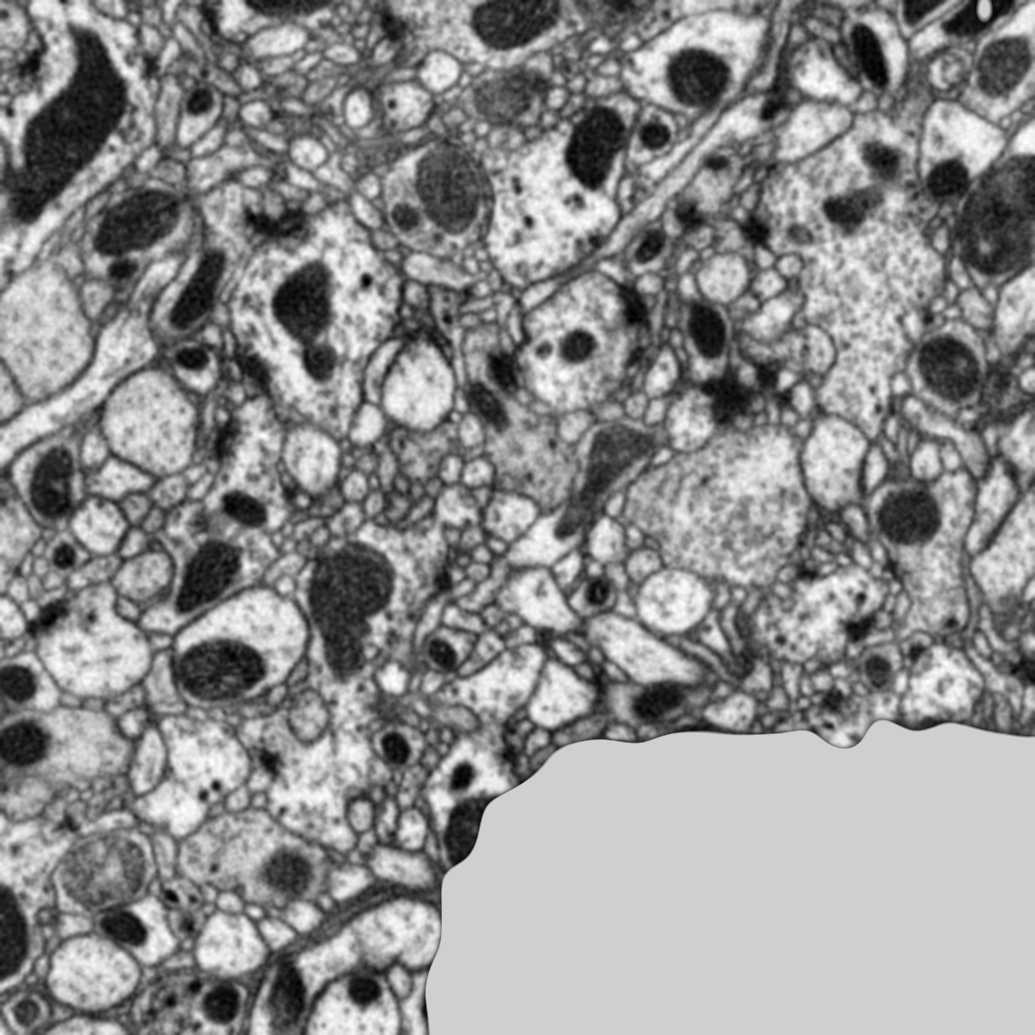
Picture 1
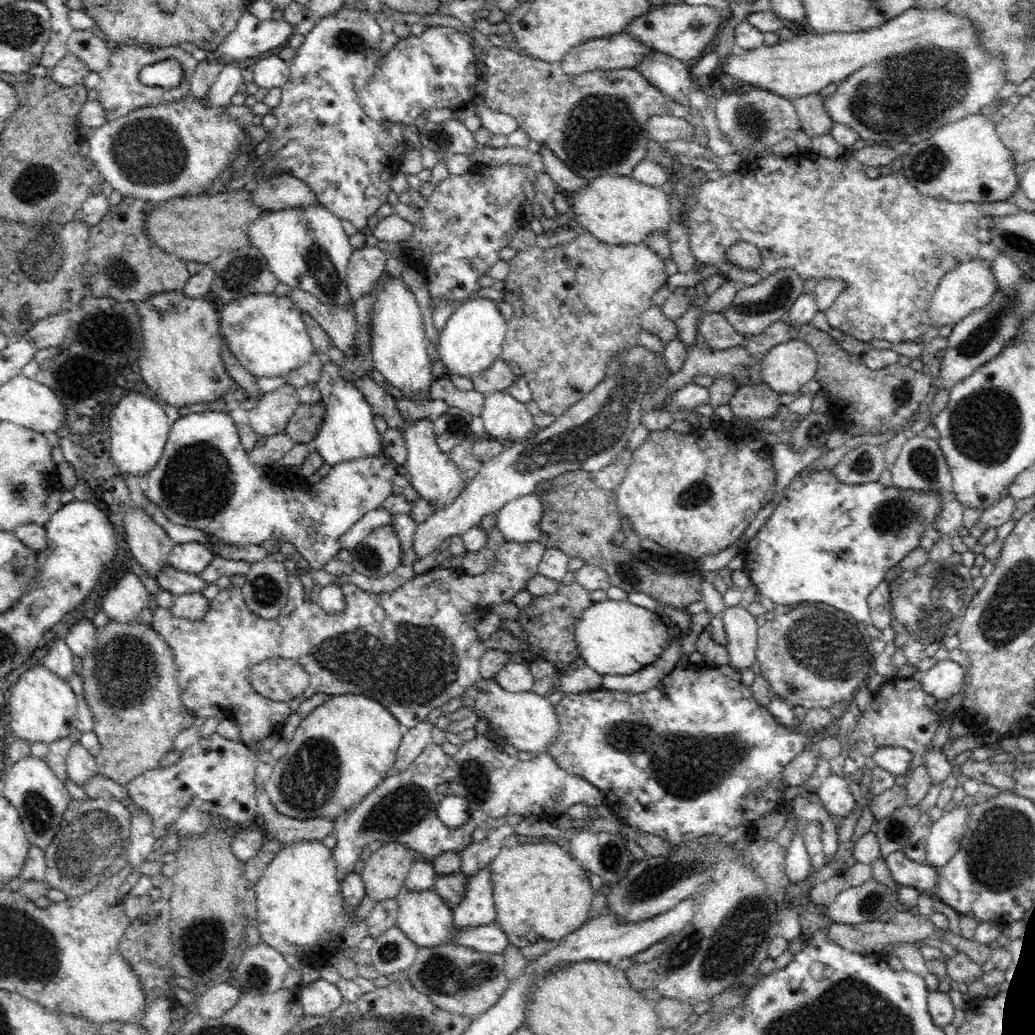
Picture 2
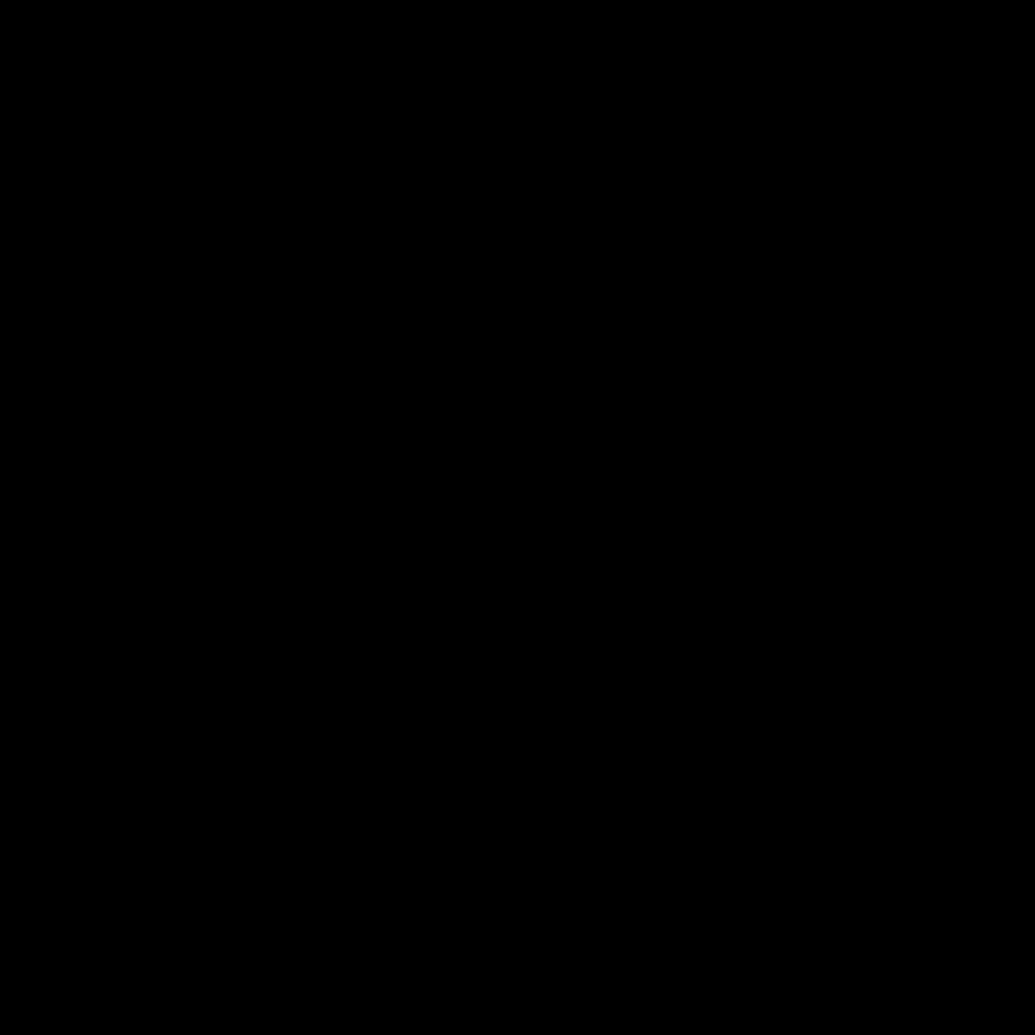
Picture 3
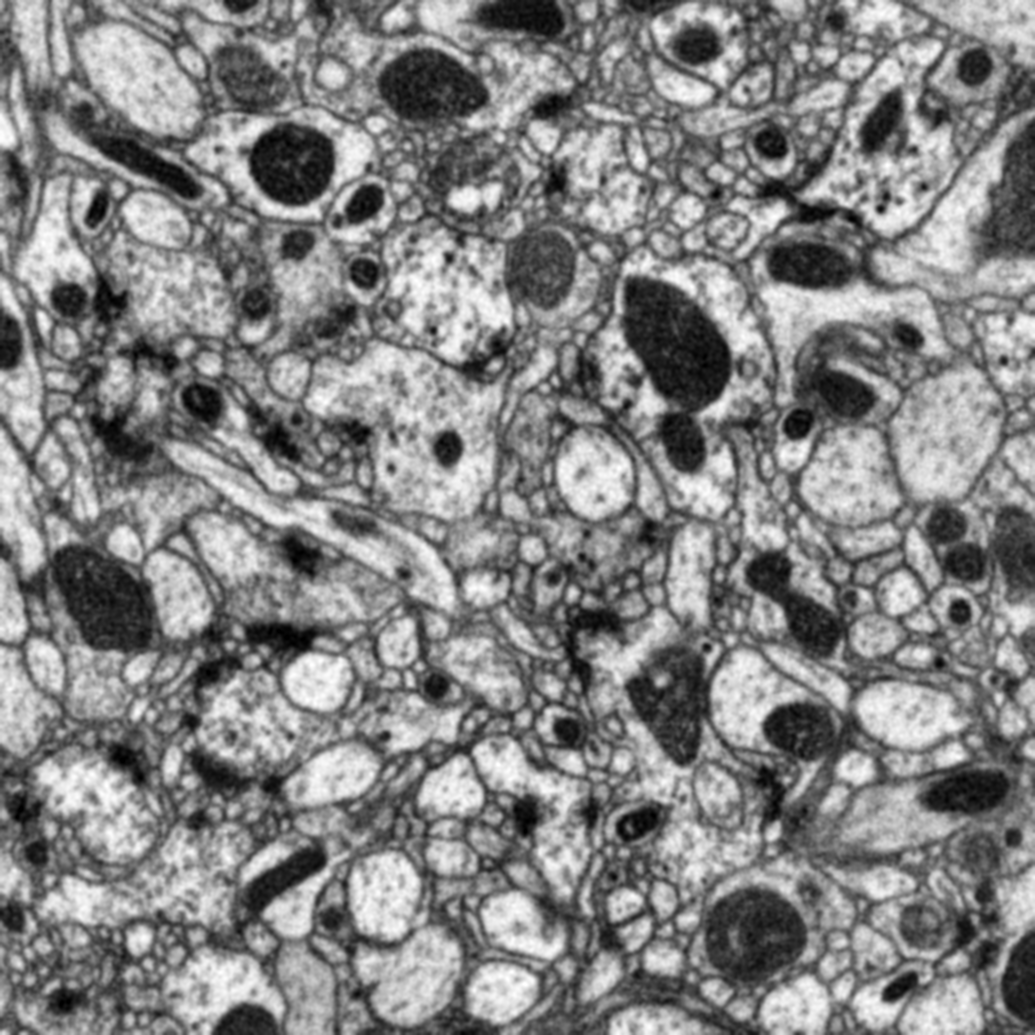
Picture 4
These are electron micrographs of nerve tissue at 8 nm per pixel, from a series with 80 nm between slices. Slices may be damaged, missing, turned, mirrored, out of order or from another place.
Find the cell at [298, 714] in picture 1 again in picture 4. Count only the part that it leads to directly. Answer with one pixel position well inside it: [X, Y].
[719, 796]

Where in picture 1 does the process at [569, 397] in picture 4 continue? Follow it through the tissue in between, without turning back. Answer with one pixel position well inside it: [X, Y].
[380, 361]

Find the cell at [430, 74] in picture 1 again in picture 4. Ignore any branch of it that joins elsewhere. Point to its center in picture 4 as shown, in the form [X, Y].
[546, 135]

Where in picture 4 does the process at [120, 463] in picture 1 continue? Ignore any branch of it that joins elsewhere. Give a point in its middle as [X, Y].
[854, 544]

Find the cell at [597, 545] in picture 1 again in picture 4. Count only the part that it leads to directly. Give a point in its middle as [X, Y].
[399, 645]

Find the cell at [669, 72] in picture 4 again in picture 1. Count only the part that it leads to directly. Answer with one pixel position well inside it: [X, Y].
[282, 40]

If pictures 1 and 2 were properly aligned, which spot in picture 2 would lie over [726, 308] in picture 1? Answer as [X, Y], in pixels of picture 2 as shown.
[764, 353]

